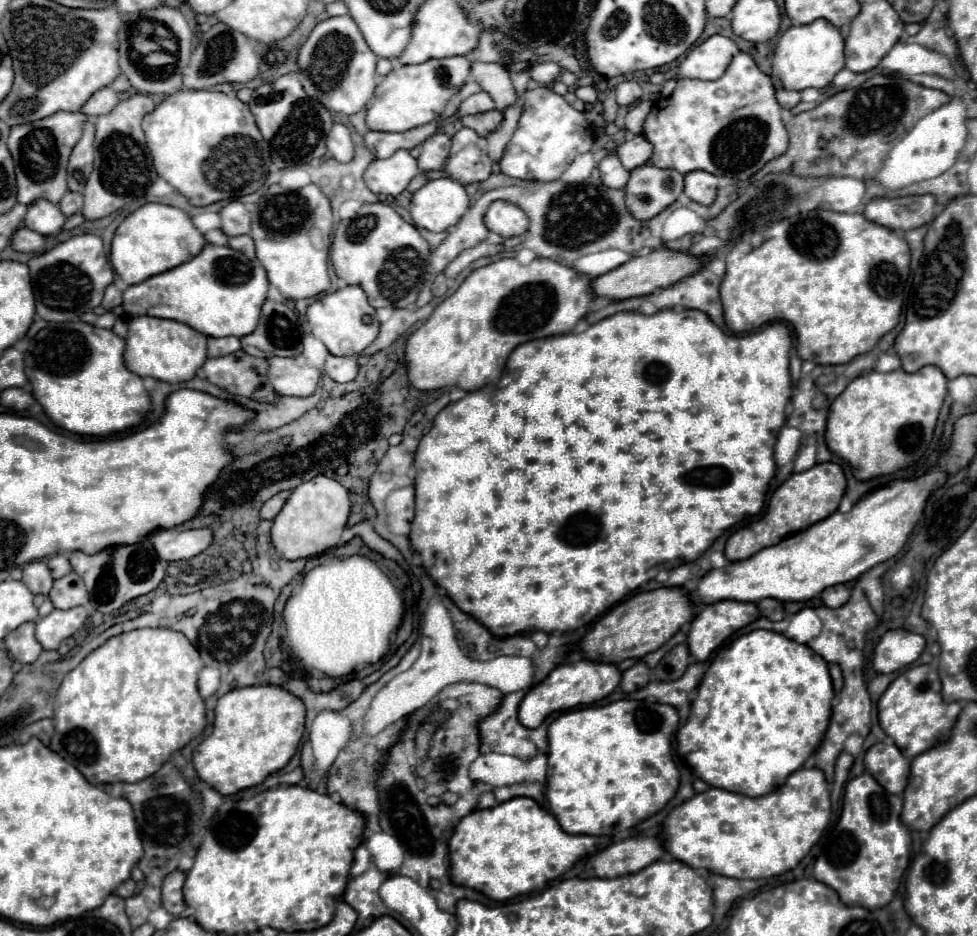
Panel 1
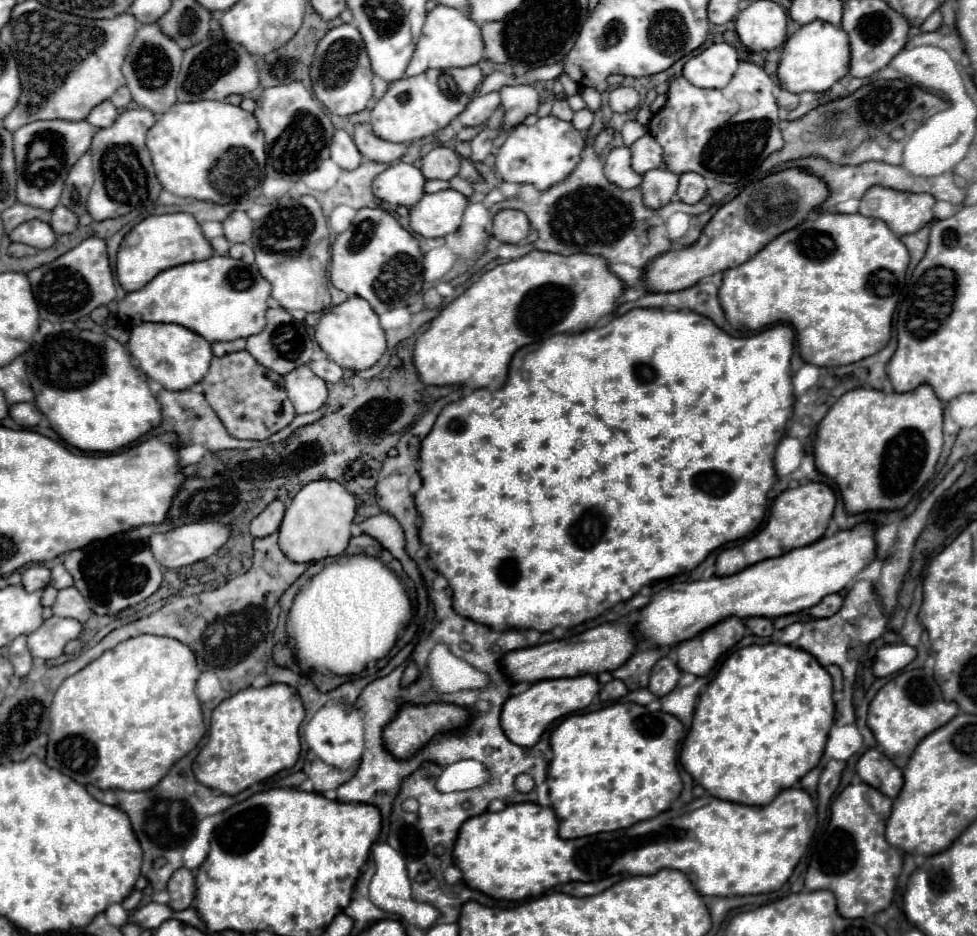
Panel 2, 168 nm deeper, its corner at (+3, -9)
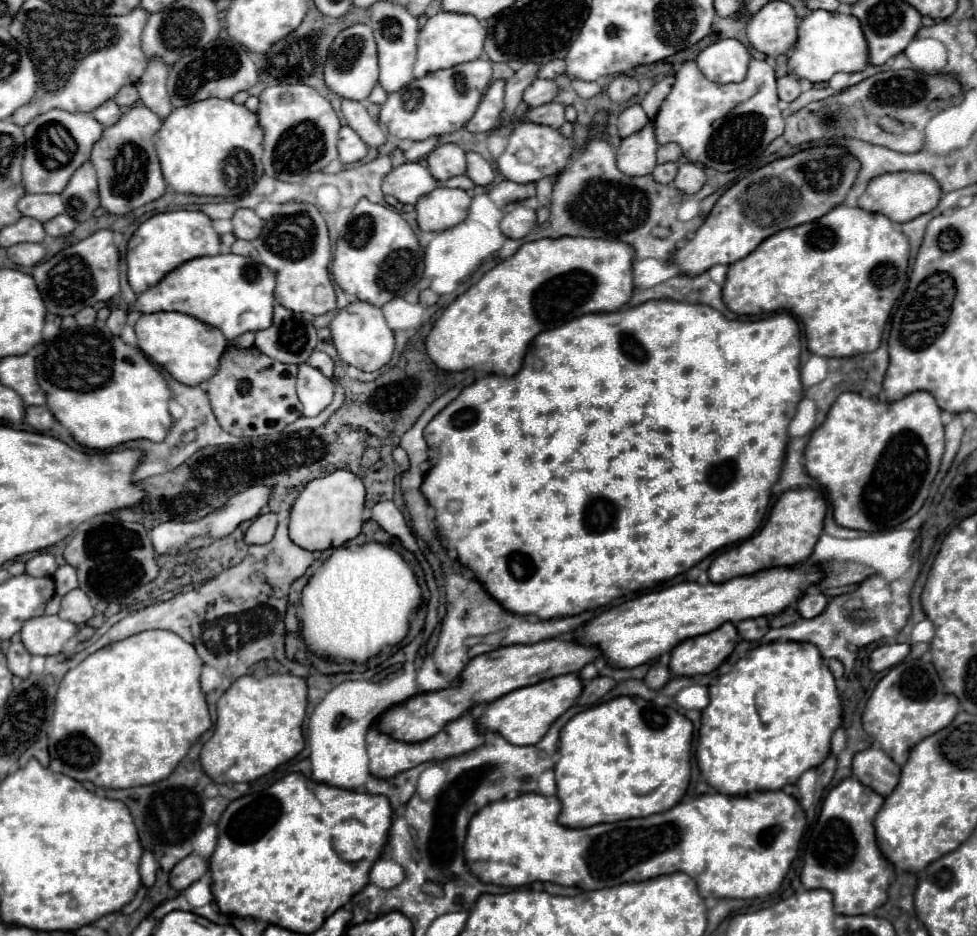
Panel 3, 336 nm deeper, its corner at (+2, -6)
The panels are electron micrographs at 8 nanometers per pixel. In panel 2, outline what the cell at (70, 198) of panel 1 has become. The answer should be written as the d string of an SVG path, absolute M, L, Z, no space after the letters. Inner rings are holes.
M59 204L57 208L53 208L53 216L51 216L49 224L57 234L69 234L77 228L77 214L69 212L69 208Z

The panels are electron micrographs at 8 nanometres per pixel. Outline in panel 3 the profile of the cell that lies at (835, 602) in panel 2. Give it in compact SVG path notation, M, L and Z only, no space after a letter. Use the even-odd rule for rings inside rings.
M808 589L808 591L796 601L798 613L800 613L802 619L812 619L812 617L820 615L820 613L824 611L826 603L828 603L828 597L822 595L820 591L812 591L812 589Z

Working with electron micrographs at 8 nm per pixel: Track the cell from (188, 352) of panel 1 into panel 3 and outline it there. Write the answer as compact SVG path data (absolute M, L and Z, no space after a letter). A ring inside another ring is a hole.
M158 311L140 315L140 319L136 321L136 335L138 347L154 363L162 365L176 381L184 385L200 385L202 381L210 379L218 371L220 355L228 345L228 339L222 335L220 329L178 311Z

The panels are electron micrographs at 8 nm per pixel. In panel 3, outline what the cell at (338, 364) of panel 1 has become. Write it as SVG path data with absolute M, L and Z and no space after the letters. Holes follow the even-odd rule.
M314 351L312 355L310 355L310 361L306 361L310 367L316 367L318 371L322 371L326 377L334 377L334 361L326 355L326 353L322 353L322 351Z

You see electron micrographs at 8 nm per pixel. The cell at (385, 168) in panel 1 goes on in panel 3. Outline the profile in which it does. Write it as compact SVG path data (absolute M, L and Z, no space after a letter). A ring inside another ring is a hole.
M404 163L400 167L394 167L382 185L382 191L386 195L396 197L400 203L416 203L422 195L434 191L438 187L438 181L430 175L428 167L422 163Z

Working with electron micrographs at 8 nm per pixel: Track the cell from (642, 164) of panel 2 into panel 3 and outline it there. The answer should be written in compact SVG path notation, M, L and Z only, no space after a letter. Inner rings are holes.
M666 143L666 145L660 145L658 147L658 163L668 163L668 161L678 161L682 157L682 149L680 145L674 145L674 143Z

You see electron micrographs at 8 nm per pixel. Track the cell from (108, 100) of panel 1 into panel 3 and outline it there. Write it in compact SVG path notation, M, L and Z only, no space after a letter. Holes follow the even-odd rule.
M106 101L104 105L100 105L100 107L92 113L92 117L94 117L98 123L102 123L104 127L114 125L114 123L120 119L120 115L122 115L122 109L120 109L114 101Z

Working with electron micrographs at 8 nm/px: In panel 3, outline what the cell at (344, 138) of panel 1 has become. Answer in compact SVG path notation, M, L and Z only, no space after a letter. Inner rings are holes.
M350 127L340 129L340 141L338 141L338 155L342 163L356 163L364 159L368 153L368 145L358 137L358 133Z

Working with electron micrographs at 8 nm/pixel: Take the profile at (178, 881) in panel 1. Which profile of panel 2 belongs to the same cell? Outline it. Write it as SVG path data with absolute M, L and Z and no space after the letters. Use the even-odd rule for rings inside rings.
M179 868L169 884L167 884L167 892L171 896L169 900L169 906L173 910L187 910L191 908L191 902L193 902L193 894L195 894L195 876L191 870L187 868Z

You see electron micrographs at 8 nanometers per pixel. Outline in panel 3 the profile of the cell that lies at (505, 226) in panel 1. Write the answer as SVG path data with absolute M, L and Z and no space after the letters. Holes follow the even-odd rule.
M516 203L512 205L504 219L500 221L500 229L506 237L510 239L522 239L526 237L532 229L536 227L536 211L530 209L528 205L524 203Z

